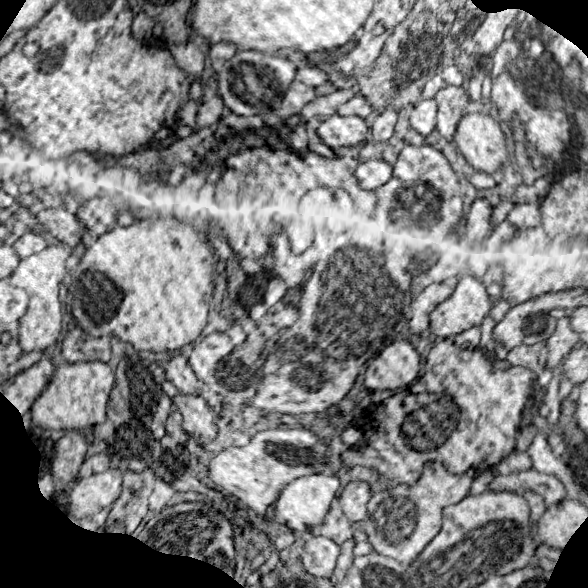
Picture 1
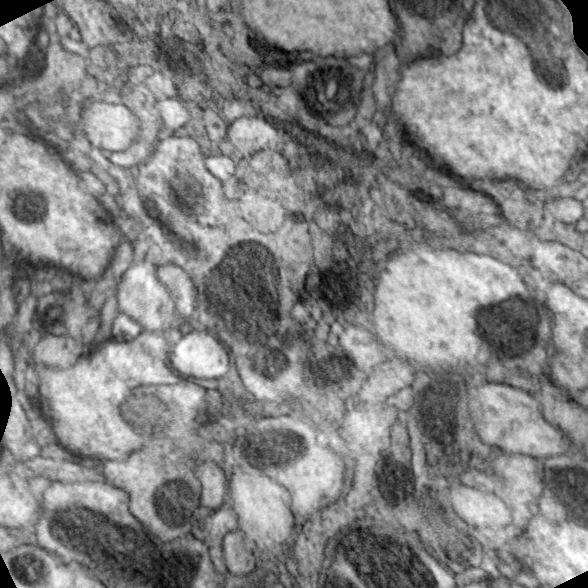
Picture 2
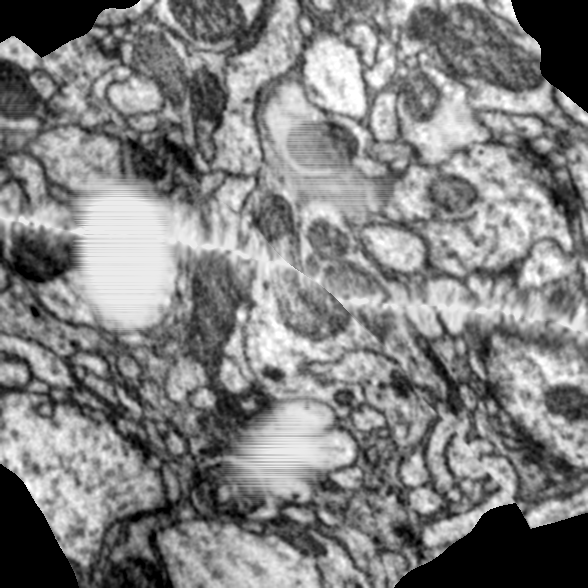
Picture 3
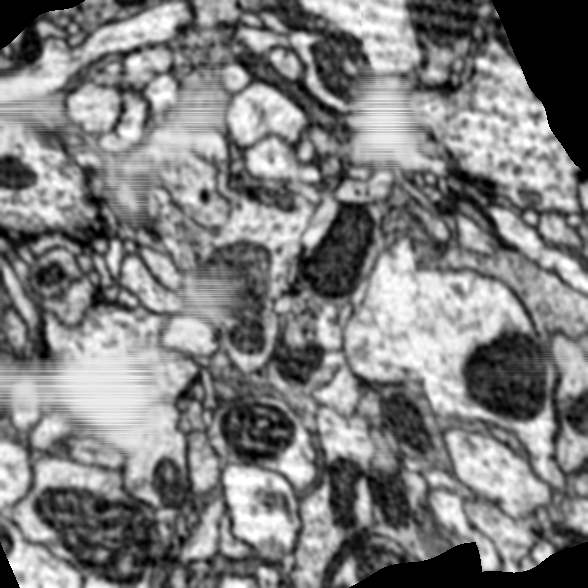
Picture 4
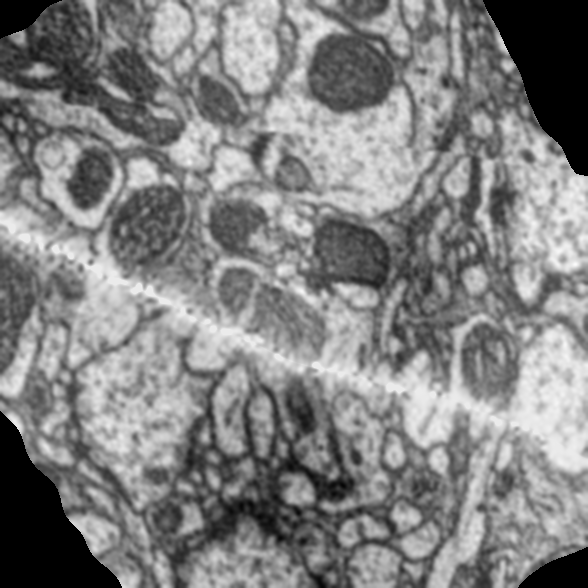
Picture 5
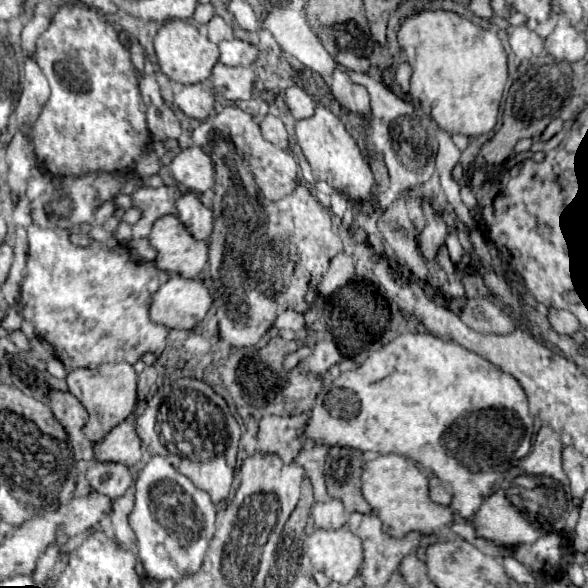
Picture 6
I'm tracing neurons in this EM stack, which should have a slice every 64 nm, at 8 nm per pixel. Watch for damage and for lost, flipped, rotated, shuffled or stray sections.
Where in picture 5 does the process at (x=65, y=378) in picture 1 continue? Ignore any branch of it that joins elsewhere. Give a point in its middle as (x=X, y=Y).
(x=249, y=49)

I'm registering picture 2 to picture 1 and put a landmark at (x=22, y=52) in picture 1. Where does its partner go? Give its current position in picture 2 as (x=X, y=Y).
(x=580, y=69)

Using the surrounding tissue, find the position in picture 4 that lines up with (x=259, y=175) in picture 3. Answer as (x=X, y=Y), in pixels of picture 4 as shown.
(x=318, y=400)

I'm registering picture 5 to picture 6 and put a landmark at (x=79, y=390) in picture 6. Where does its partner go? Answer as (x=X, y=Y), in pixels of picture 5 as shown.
(x=74, y=344)

